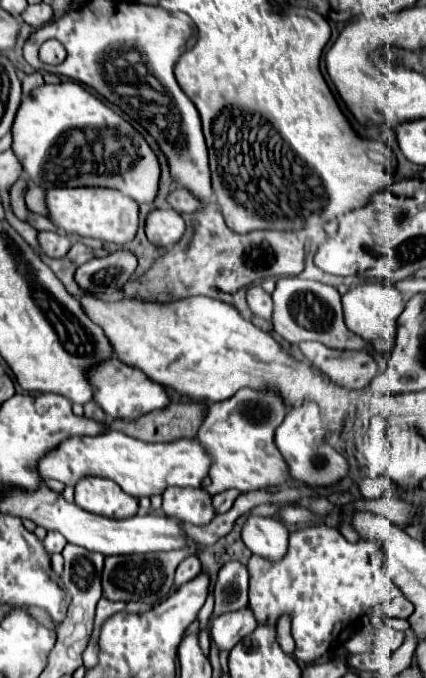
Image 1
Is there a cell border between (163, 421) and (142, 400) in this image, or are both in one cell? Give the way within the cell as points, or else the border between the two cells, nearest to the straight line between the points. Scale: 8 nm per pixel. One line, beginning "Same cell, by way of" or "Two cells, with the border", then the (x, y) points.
Two cells, with the border (113, 420), (131, 421), (140, 419), (140, 417), (148, 415), (149, 412), (164, 410), (166, 407), (168, 407), (168, 405), (170, 405), (170, 403)

